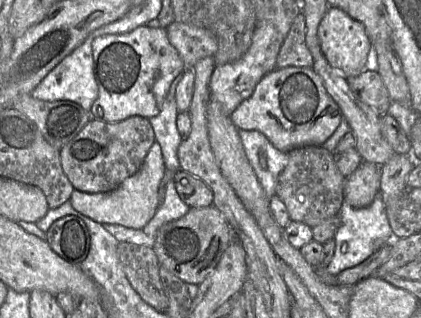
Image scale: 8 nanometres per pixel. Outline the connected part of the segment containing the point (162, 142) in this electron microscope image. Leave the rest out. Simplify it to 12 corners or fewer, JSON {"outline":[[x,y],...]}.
{"outline":[[173,80],[159,114],[149,118],[168,171],[180,170],[177,151],[183,136]]}

